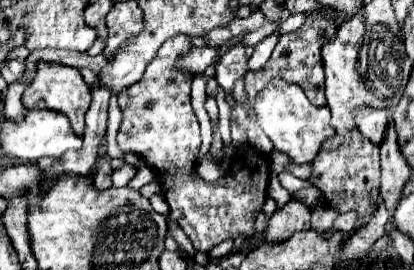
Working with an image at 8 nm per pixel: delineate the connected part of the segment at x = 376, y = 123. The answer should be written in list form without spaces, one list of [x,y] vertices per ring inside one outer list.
[[[362,106],[362,108],[356,110],[354,120],[356,120],[358,130],[368,140],[372,140],[374,144],[380,144],[382,142],[384,132],[386,132],[386,126],[388,126],[388,112],[386,110],[374,110],[374,108],[368,108],[366,110],[366,106]]]

